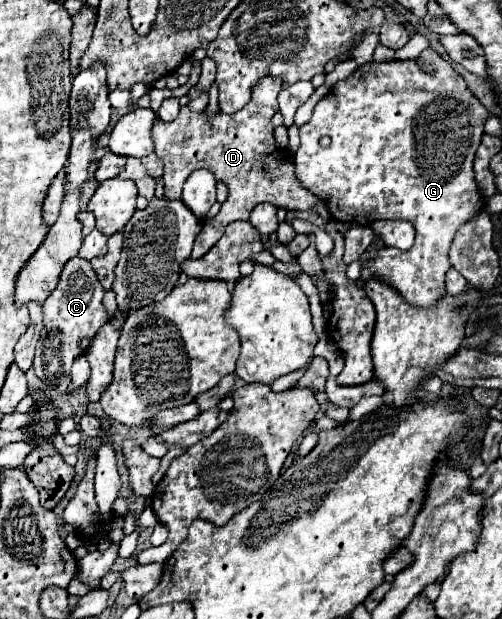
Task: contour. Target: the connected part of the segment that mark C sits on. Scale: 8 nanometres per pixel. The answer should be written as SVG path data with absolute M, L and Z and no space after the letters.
M75 256L63 268L63 276L59 280L59 288L45 300L45 334L41 336L35 352L35 374L43 380L47 388L57 390L57 394L67 394L71 386L71 364L77 356L85 354L97 330L107 322L103 300L103 286L95 280L95 272L91 272L89 260Z

